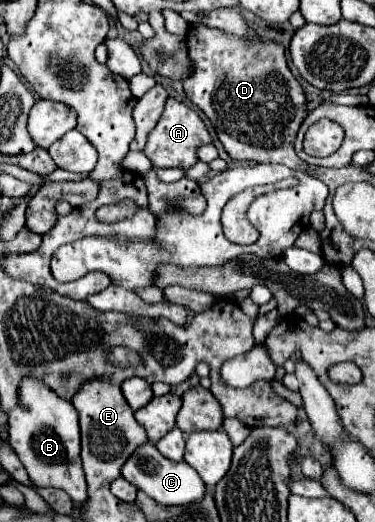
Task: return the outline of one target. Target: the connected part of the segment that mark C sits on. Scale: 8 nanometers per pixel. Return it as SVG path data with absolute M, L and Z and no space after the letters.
M147 442L143 446L139 446L125 462L125 466L121 468L121 474L133 482L139 490L143 490L145 494L149 494L153 500L165 504L165 506L177 506L177 504L189 504L193 500L203 498L205 494L205 484L199 478L199 474L187 464L187 462L173 462L169 458L165 458L155 444Z

